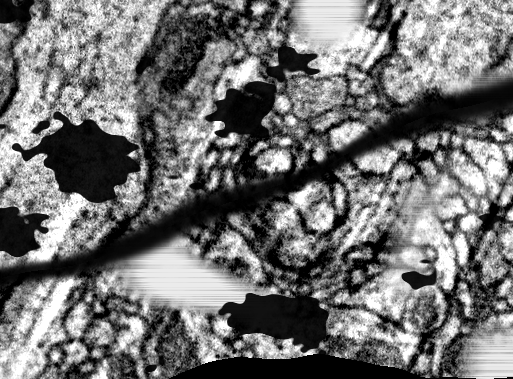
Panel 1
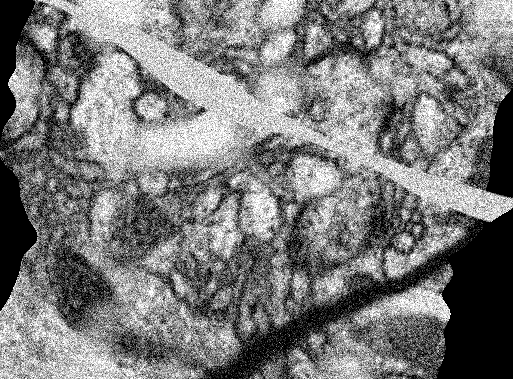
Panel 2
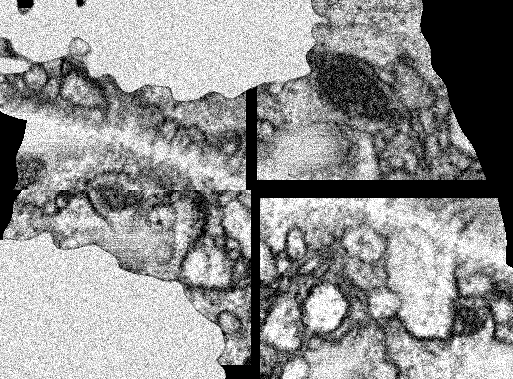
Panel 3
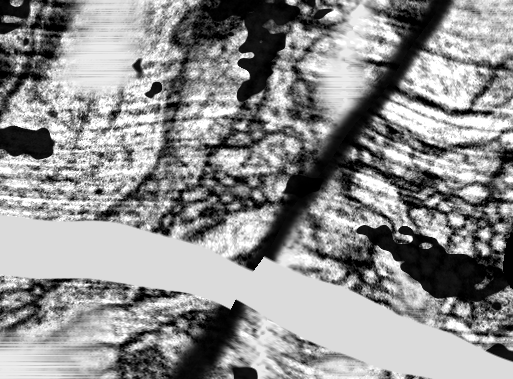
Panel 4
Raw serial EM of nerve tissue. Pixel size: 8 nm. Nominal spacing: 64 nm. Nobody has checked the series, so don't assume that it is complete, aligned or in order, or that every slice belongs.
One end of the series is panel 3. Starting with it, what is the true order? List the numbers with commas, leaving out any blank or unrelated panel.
3, 2, 1, 4

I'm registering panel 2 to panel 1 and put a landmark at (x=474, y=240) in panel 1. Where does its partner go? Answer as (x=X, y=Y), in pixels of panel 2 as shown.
(x=404, y=20)

